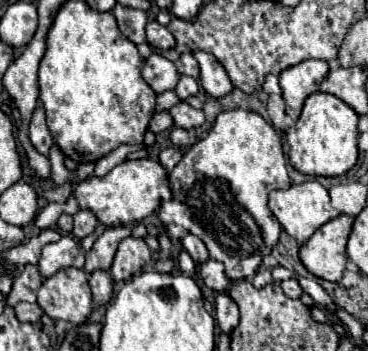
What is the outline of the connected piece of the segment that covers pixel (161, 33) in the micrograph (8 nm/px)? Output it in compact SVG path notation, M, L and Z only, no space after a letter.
M153 20L153 22L147 24L145 34L147 34L147 42L151 46L155 46L157 50L161 50L161 52L165 52L165 50L169 50L169 48L175 46L173 34L165 26L161 26L157 20Z

